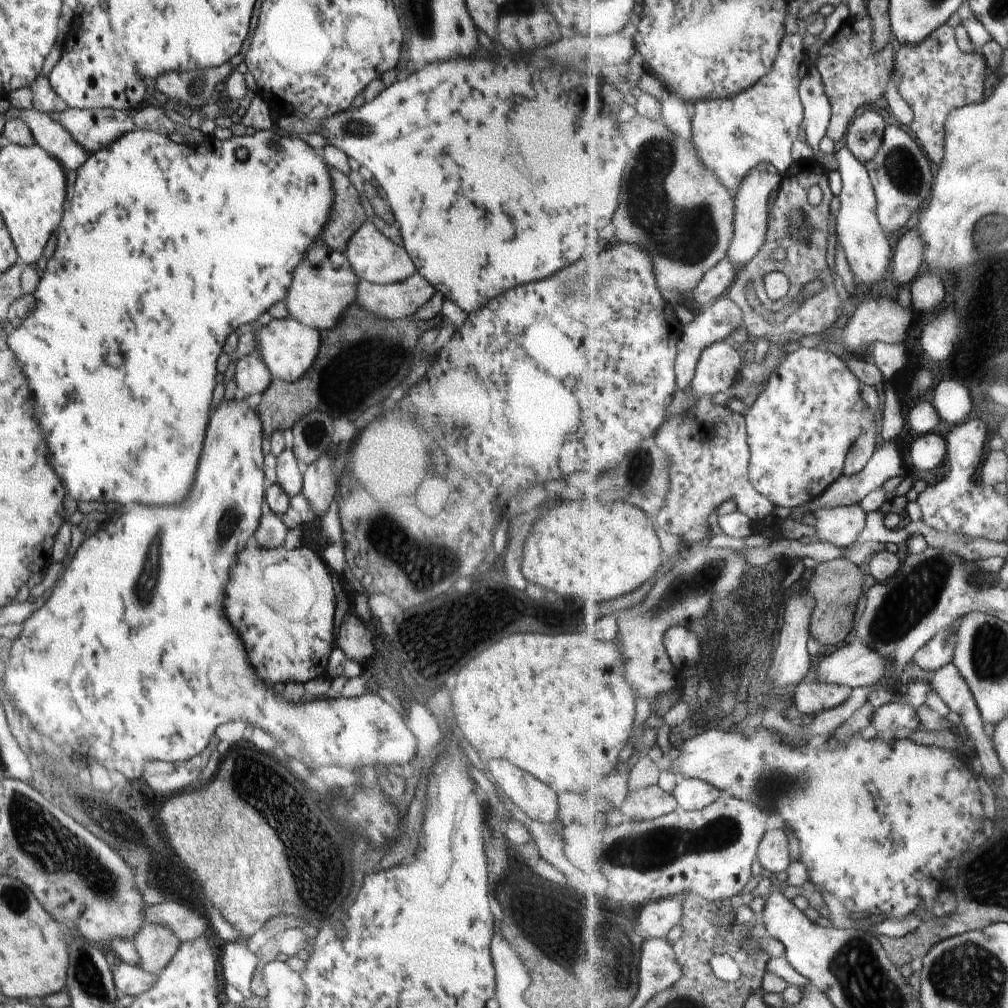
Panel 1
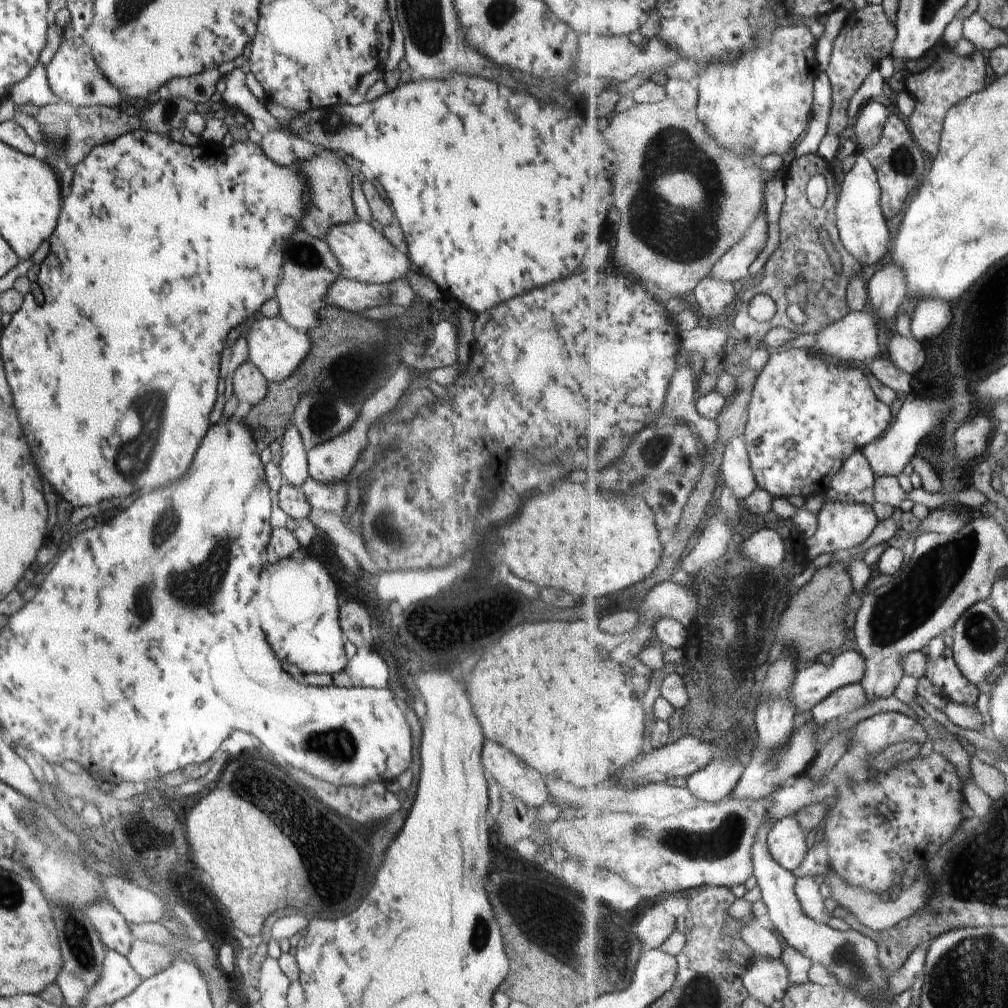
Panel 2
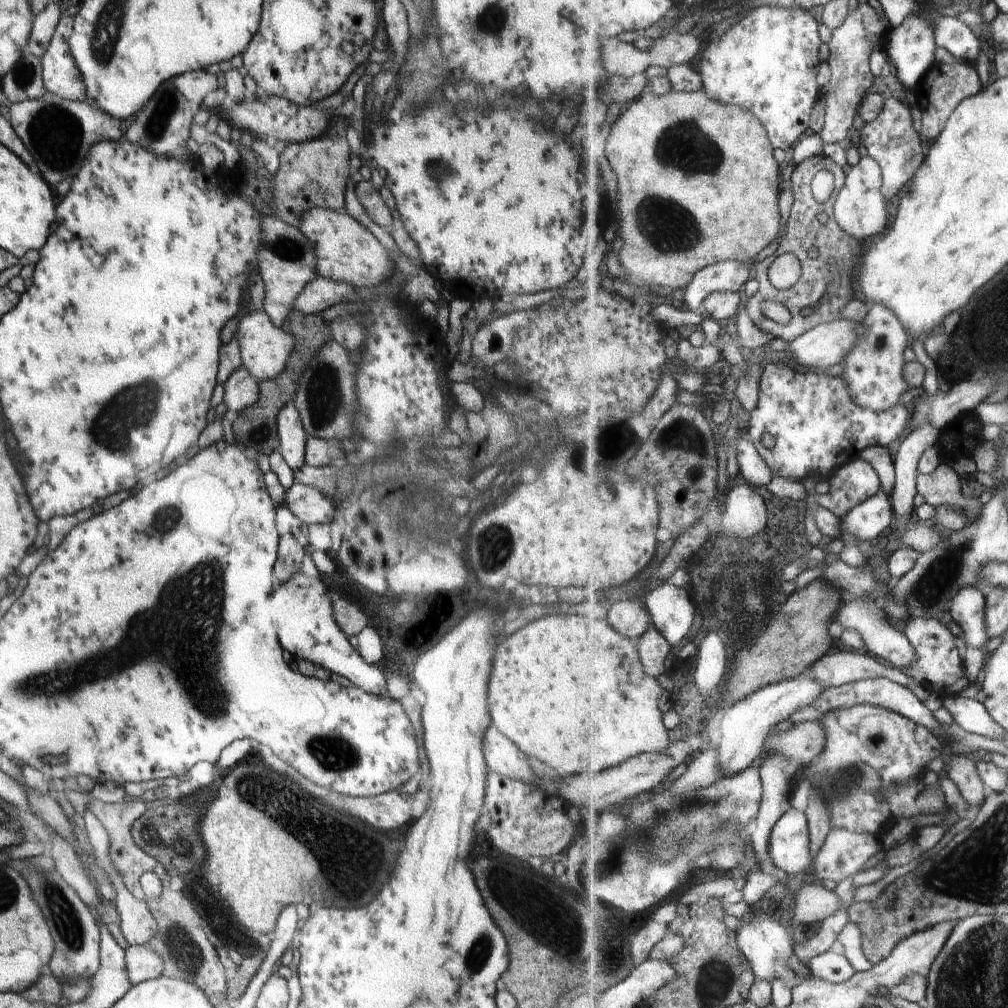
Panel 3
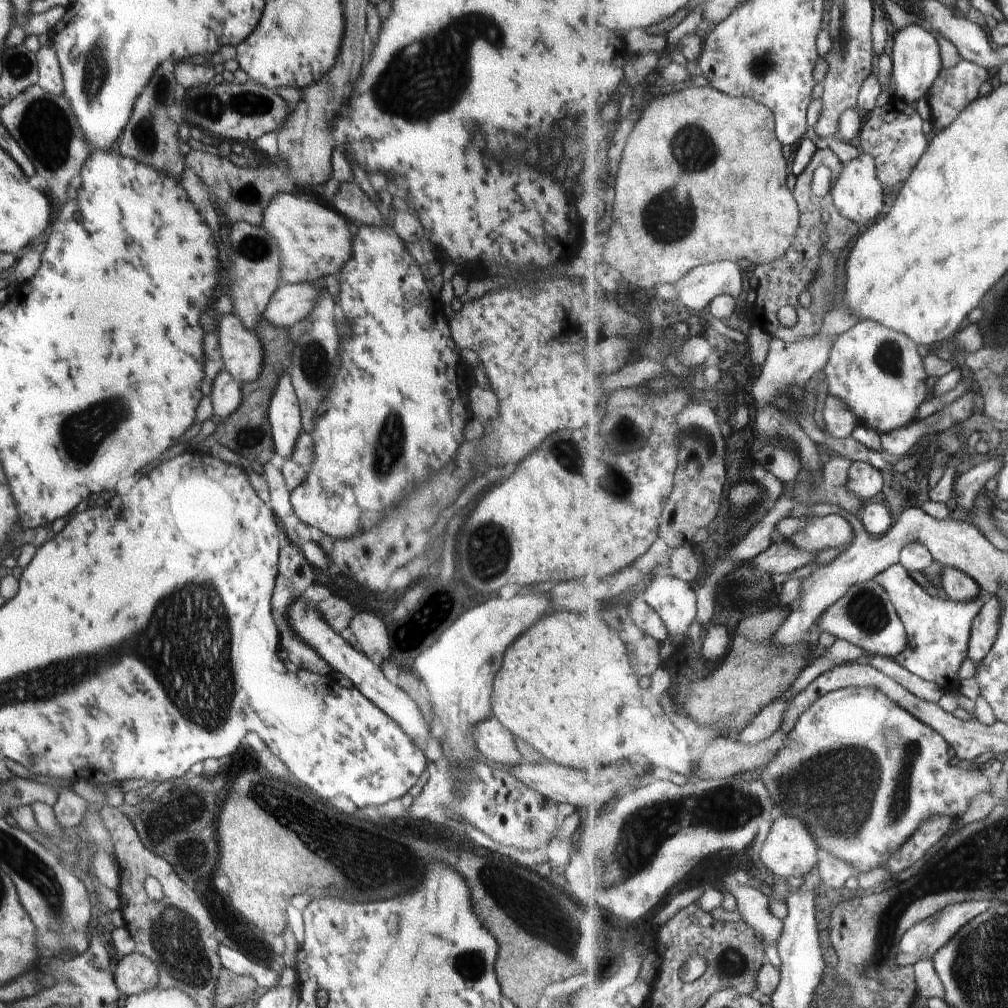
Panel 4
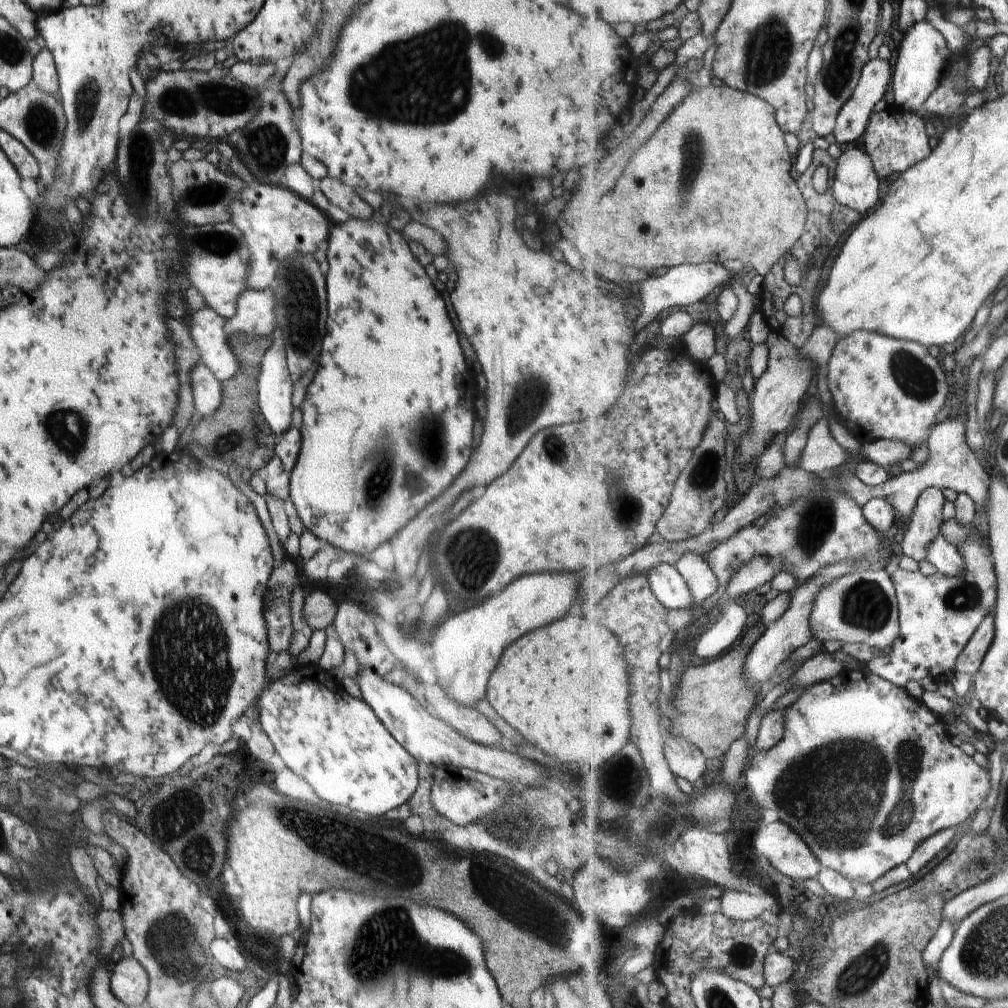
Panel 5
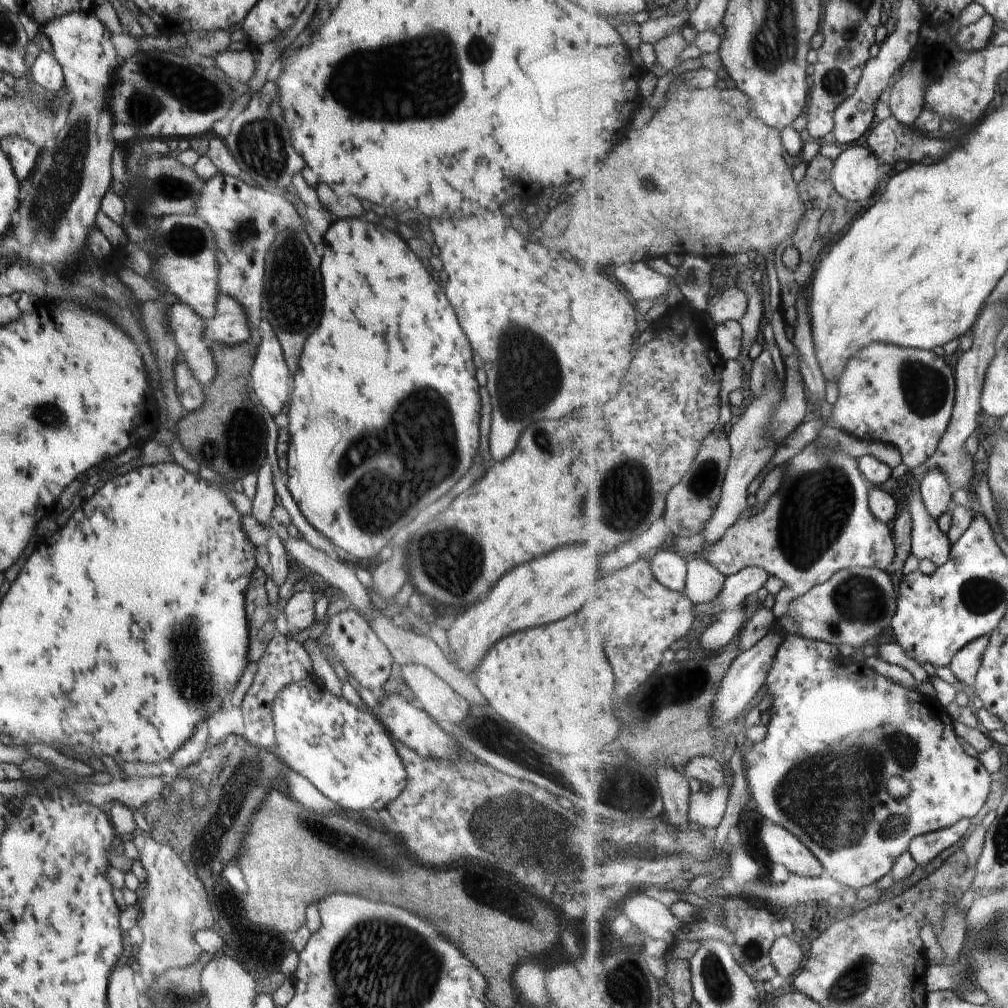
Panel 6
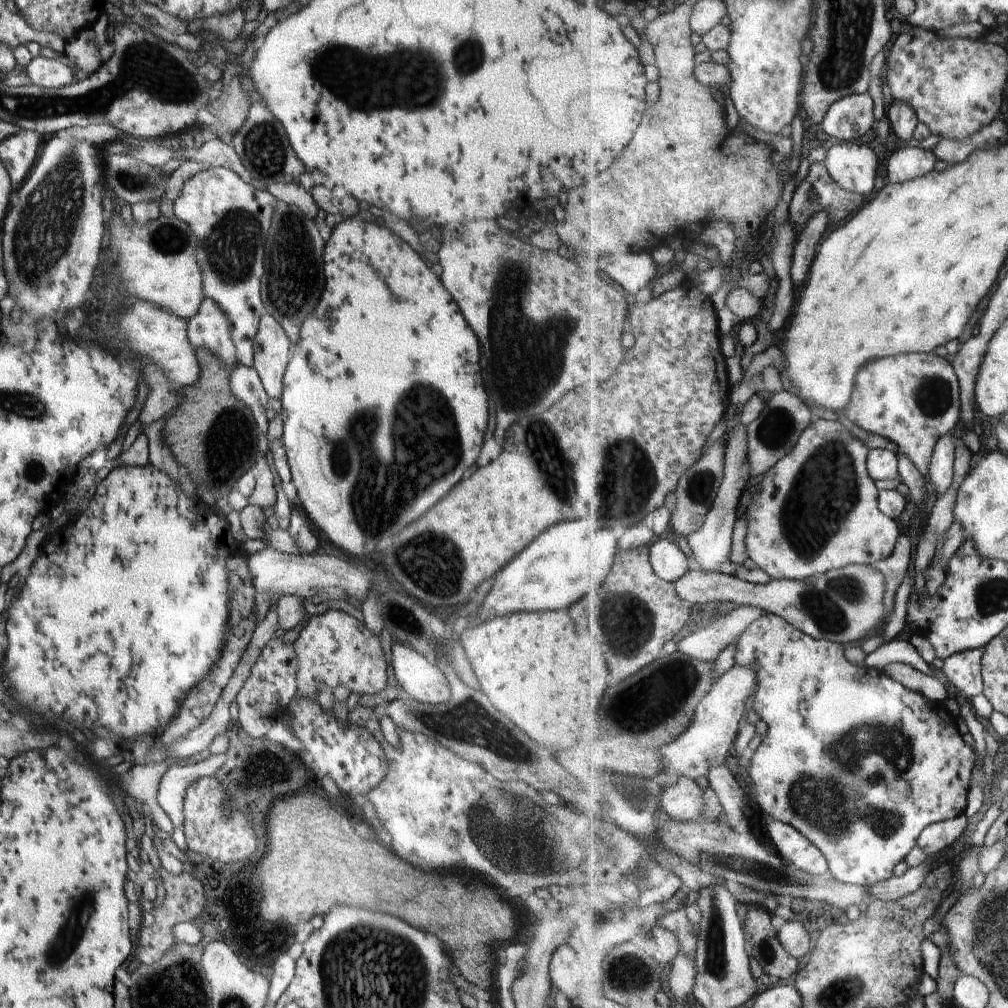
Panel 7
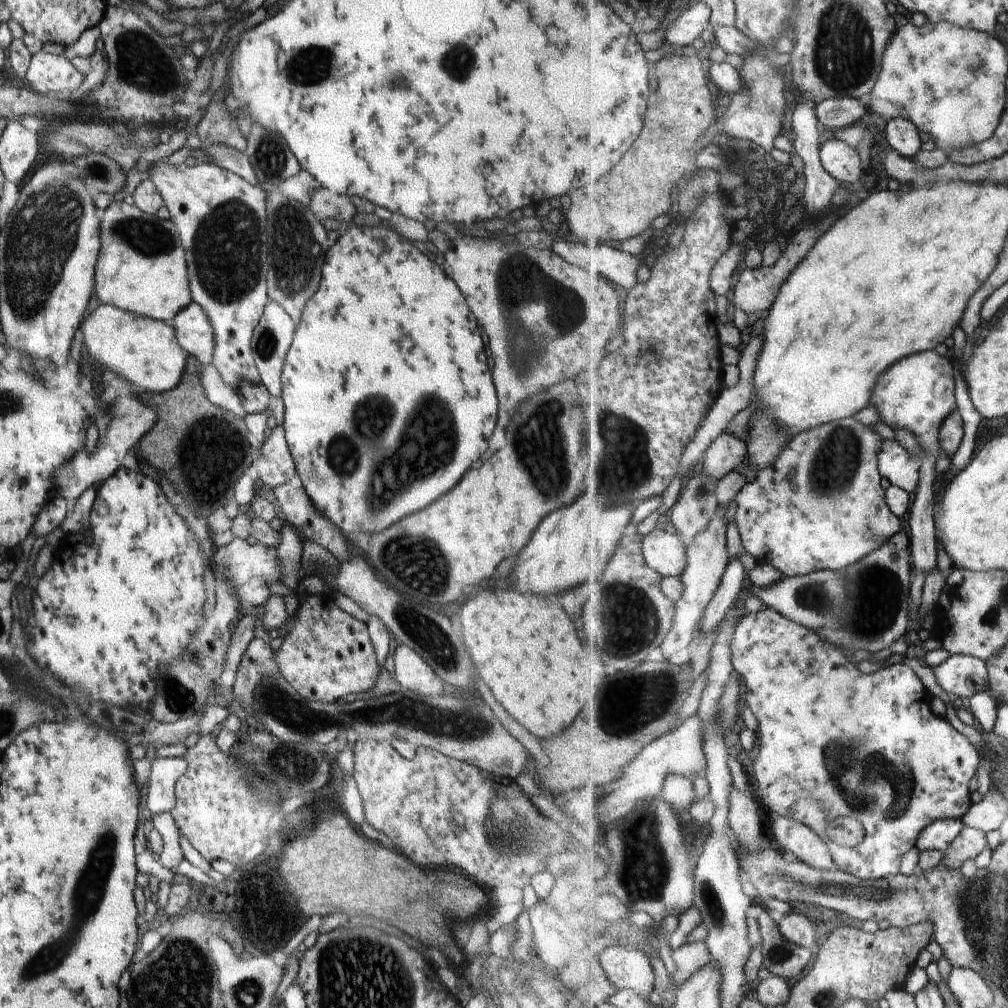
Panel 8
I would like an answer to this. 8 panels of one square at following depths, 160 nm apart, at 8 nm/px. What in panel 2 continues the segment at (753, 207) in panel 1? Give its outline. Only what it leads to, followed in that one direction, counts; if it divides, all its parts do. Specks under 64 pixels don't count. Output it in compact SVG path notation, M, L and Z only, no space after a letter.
M762 213L761 217L758 217L757 221L754 221L753 225L748 228L745 237L740 240L740 242L737 242L736 246L731 248L731 251L715 266L713 276L726 279L733 283L737 280L741 280L741 282L748 281L748 277L750 277L748 272L750 272L752 264L760 258L760 254L762 254L762 252L766 250L766 246L768 246L768 232L770 232L770 228L768 227L768 215Z

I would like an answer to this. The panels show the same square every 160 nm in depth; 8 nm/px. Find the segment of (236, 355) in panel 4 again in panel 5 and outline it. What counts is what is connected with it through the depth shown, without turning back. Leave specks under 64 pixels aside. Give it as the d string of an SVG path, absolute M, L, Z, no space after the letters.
M206 306L197 310L192 316L191 335L195 342L195 349L200 351L202 363L204 363L221 381L227 381L240 370L241 364L228 342L228 334L225 331L227 319L220 316L214 309Z

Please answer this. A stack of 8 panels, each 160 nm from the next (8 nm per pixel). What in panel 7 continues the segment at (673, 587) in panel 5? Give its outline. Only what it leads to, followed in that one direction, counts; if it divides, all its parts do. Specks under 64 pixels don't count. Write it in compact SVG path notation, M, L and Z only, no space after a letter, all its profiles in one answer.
M666 539L658 540L651 547L651 562L656 573L672 583L684 578L694 565L676 542Z

